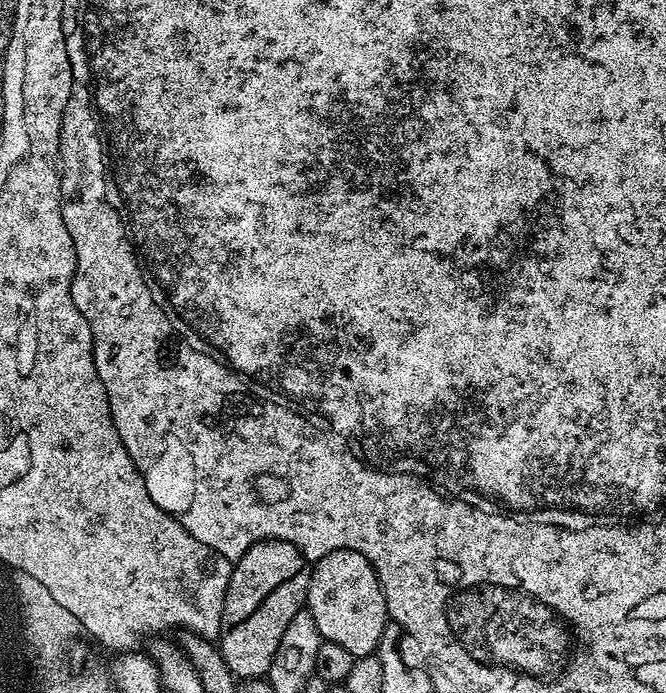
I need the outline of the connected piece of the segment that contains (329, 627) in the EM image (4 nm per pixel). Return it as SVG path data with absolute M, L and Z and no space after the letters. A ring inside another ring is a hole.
M336 548L321 560L315 561L310 568L312 577L308 583L306 609L314 618L323 641L338 642L345 650L350 650L354 658L371 656L377 651L383 630L390 623L386 598L382 594L380 579L372 568L372 563L360 552Z

